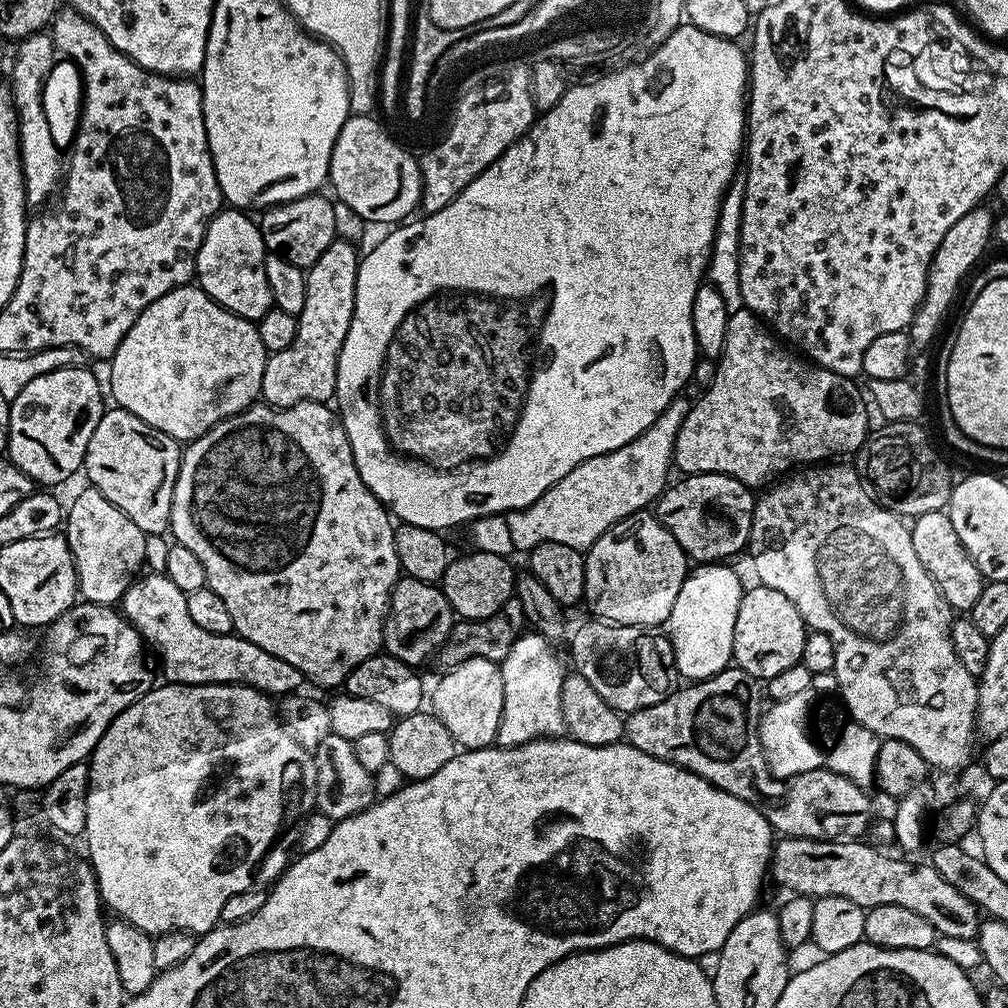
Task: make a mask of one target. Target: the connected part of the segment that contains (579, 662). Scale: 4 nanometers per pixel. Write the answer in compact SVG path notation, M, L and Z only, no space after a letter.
M599 618L589 619L589 624L584 624L572 636L572 660L575 671L580 672L587 682L621 714L637 712L646 706L654 706L662 702L671 692L678 687L678 673L676 659L672 653L672 642L667 635L655 636L655 631L645 630L640 626L630 624L613 624Z

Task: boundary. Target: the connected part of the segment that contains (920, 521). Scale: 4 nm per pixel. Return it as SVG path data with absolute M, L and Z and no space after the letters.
M947 511L915 517L911 521L910 531L914 554L918 554L918 562L922 562L926 574L930 574L930 578L936 583L945 605L957 613L967 613L974 602L978 602L978 594L982 594L986 581L978 566L974 566L974 558L966 554L966 546L958 542L958 533L954 530Z

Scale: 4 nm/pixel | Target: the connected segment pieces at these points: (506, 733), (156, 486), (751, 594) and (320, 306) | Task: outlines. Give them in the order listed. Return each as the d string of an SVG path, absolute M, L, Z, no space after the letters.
M525 631L511 647L510 654L499 661L504 682L502 722L498 726L496 744L501 748L517 748L531 740L560 738L566 729L562 714L562 684L566 668L556 653L557 645L542 634Z
M109 407L103 418L94 429L90 437L90 446L86 446L86 458L84 459L83 475L88 475L87 483L96 488L122 514L129 516L145 534L164 534L169 531L170 510L174 498L174 482L178 478L180 458L182 455L181 445L174 438L162 434L154 426L142 422L134 414L130 414L125 408Z
M763 586L749 587L740 599L738 618L734 622L734 646L732 658L735 667L755 676L757 681L766 682L782 670L801 663L802 650L808 637L804 613L778 590Z
M337 238L330 246L326 246L326 254L314 262L314 266L307 269L306 275L306 306L302 306L302 314L296 322L296 337L286 350L271 353L262 370L260 396L263 403L271 404L274 408L289 408L298 402L318 400L328 402L336 395L336 371L338 358L342 350L342 342L346 342L346 334L350 330L352 311L356 305L356 279L362 256L348 240Z

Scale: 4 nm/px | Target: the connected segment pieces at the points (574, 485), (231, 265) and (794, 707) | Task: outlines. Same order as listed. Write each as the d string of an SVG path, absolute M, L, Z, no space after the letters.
M681 394L673 398L653 424L638 438L626 442L626 446L583 460L533 504L507 513L506 526L510 526L515 551L527 554L547 540L587 550L622 518L655 505L661 492L669 487L668 471L674 468L672 455L678 430L682 430L682 422L686 422L686 414L693 406L693 401L686 397Z
M228 206L210 221L196 255L195 279L214 302L242 318L259 322L266 313L272 311L274 305L270 282L266 282L264 239L259 223L248 216L251 215L247 211Z
M806 694L773 701L760 717L759 740L762 742L768 768L776 779L796 777L800 773L823 767L827 763L828 741L822 734L830 726L814 713L814 706Z

